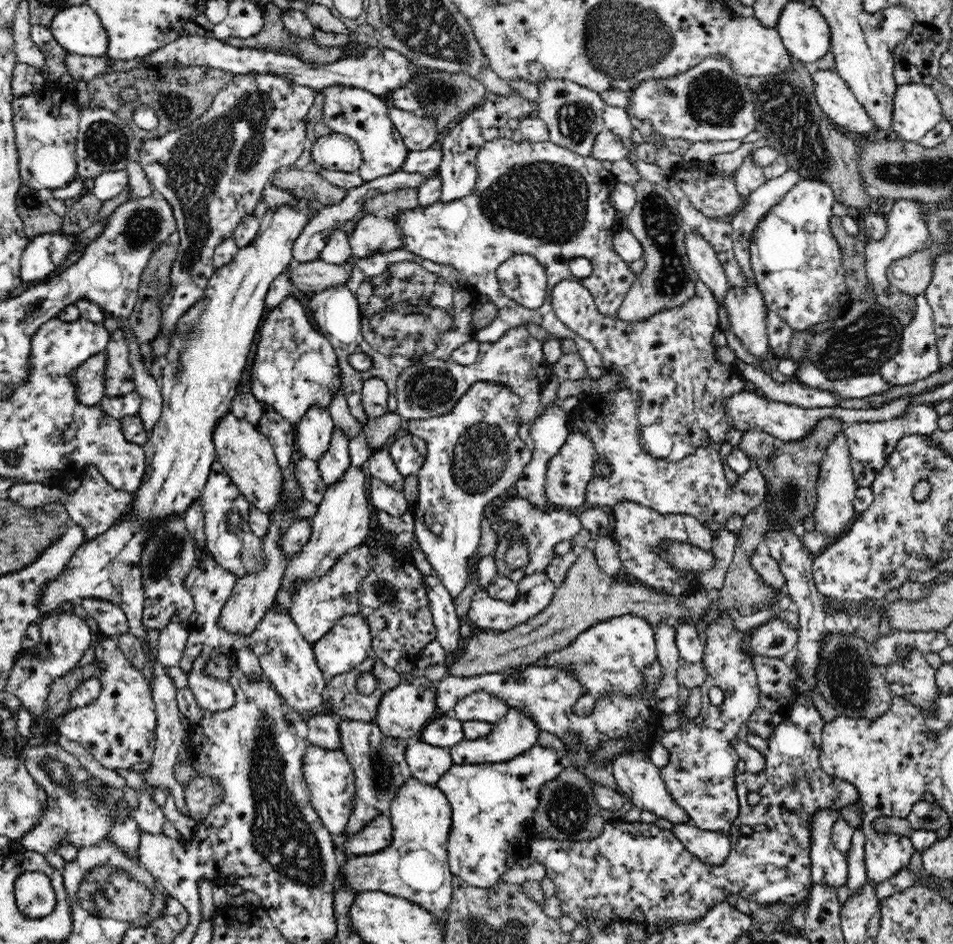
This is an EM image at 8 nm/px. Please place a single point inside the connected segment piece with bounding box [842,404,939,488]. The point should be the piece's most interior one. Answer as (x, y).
(870, 443)

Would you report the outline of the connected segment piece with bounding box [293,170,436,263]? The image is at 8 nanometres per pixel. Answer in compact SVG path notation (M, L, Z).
M398 170L388 176L383 176L368 182L364 181L360 186L347 189L345 197L340 202L331 204L330 206L319 207L316 216L312 217L310 222L302 229L300 236L294 241L293 261L305 263L320 259L320 254L322 250L324 250L328 238L330 238L336 230L347 229L350 222L353 222L356 214L362 209L362 204L364 204L366 200L370 200L370 198L376 196L376 194L390 192L391 190L410 187L418 188L418 186L423 183L423 180L430 175L436 175L436 173L418 174L417 172L412 172L412 174L410 174L409 172Z

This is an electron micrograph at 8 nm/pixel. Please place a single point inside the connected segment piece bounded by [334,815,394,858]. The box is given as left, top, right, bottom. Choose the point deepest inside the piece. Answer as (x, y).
(377, 834)

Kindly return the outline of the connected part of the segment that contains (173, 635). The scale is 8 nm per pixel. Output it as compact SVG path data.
M170 622L160 630L156 646L157 658L165 667L179 666L186 648L188 630L182 623Z

